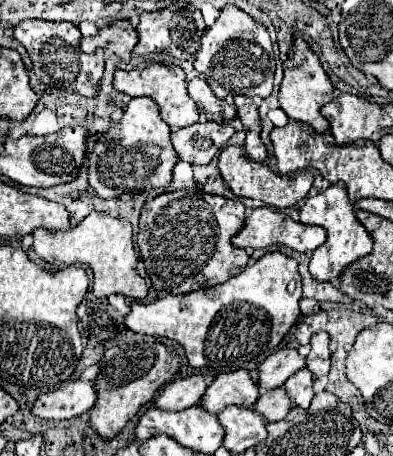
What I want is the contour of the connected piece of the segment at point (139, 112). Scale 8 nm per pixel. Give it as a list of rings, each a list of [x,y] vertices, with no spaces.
[[[131,98],[129,106],[123,112],[123,118],[119,122],[111,122],[105,134],[89,136],[85,142],[85,158],[87,158],[87,172],[89,172],[89,186],[101,196],[101,198],[119,198],[121,194],[145,194],[155,188],[165,188],[171,182],[171,170],[177,162],[177,152],[173,150],[173,144],[169,140],[171,130],[161,122],[161,116],[157,114],[157,104],[151,98]]]

